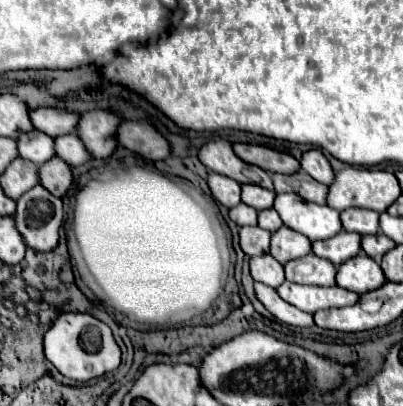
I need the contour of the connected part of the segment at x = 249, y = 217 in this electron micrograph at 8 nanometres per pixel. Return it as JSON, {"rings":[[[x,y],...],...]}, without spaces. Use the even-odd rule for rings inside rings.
{"rings":[[[238,203],[236,207],[230,209],[230,219],[236,225],[256,225],[258,223],[258,211],[246,203]]]}

